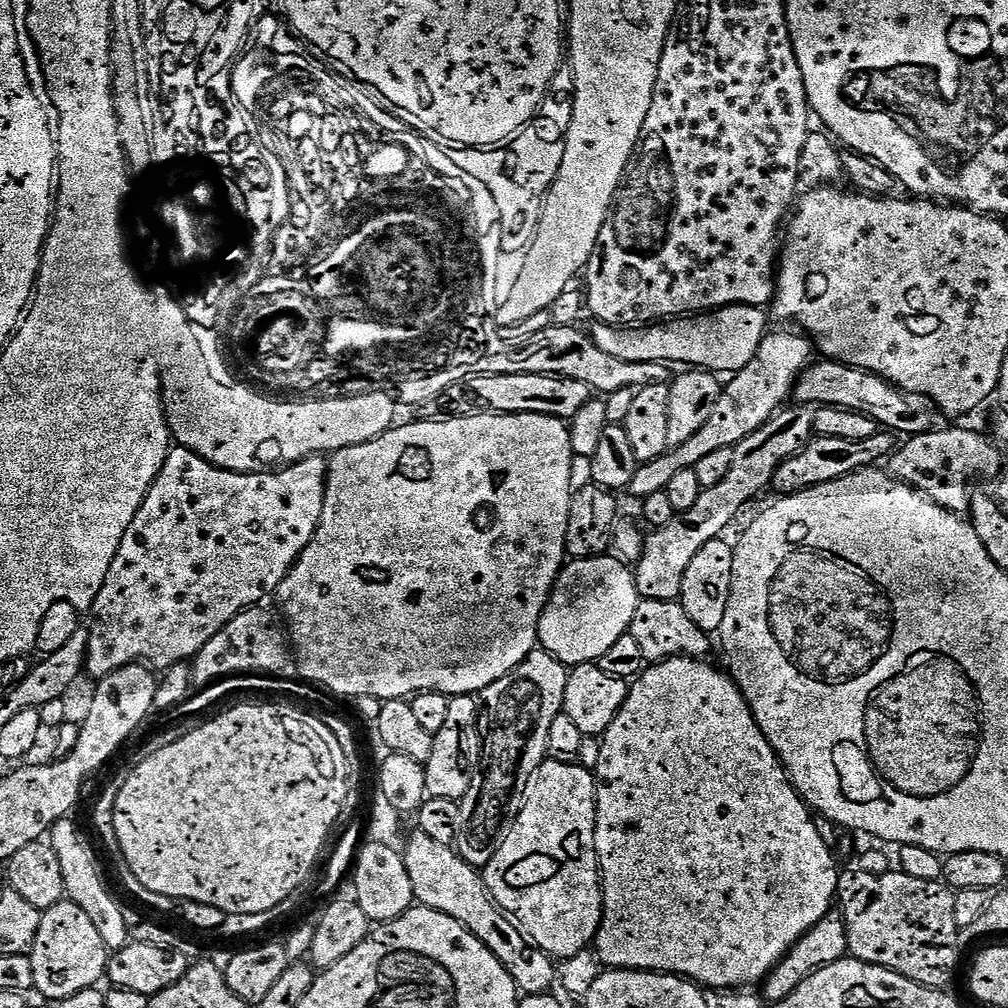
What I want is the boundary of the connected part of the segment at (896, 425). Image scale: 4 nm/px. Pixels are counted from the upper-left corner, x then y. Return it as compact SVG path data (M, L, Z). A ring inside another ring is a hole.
M829 359L820 363L824 364L813 363L800 373L794 387L794 400L796 398L797 405L841 408L847 412L857 412L875 420L881 429L892 434L905 432L903 435L908 438L920 436L933 427L933 409L925 408L921 399L900 391L887 380L875 376L873 372L863 372L860 368L851 368L848 364L838 364Z

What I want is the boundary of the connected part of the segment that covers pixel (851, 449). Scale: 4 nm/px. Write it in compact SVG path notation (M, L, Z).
M877 431L876 435L865 440L846 440L816 436L808 441L807 448L794 454L774 474L770 488L780 496L792 496L814 486L822 486L826 482L834 482L843 476L854 474L863 468L870 468L881 463L880 459L891 457L894 452L893 437L887 431Z

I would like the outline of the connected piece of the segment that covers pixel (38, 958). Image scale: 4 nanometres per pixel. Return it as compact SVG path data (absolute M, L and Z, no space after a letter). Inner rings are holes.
M65 898L40 914L38 938L34 938L30 955L35 991L52 1002L58 1002L62 998L70 998L70 994L78 994L78 990L97 987L101 983L99 980L105 979L110 953L86 910Z

